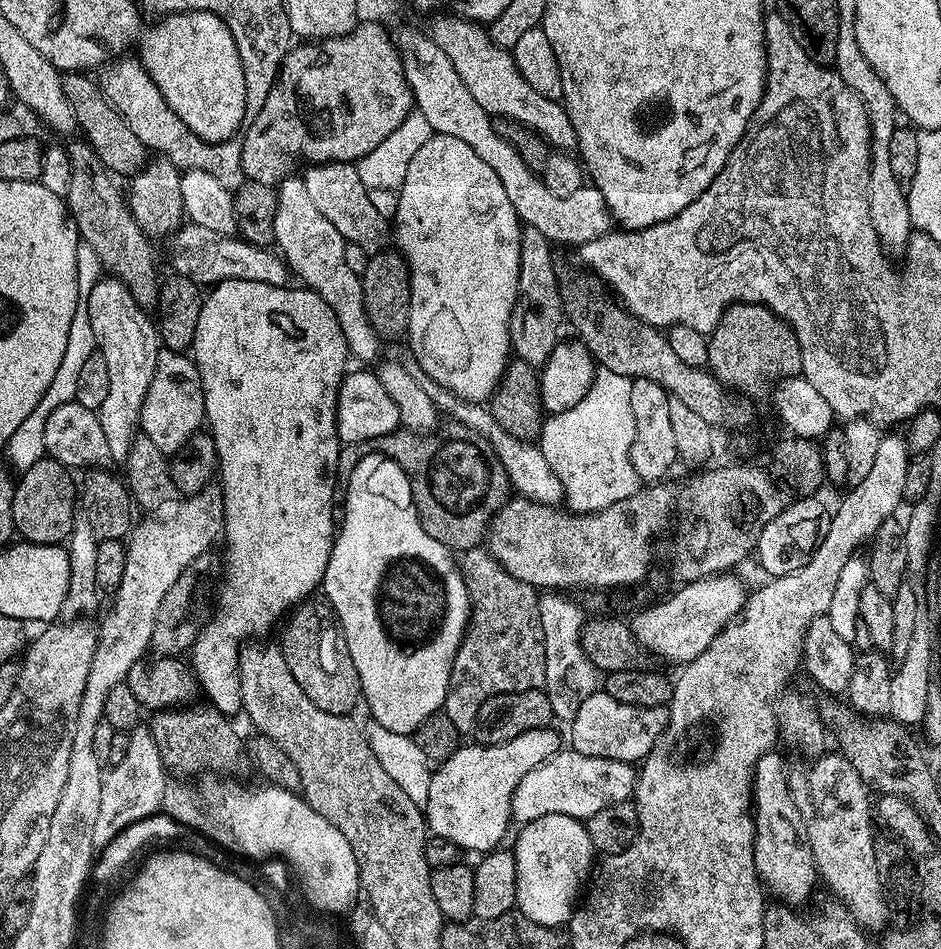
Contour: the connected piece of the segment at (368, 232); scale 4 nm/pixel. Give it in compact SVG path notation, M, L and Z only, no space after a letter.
M333 162L331 164L314 164L305 167L302 179L306 194L318 206L321 214L326 214L334 222L334 230L342 234L345 244L362 246L369 254L383 252L390 244L390 224L384 221L380 208L371 200L370 189L358 178L358 170L352 162Z

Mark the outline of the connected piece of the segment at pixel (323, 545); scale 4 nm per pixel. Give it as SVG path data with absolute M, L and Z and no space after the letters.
M227 280L221 284L215 285L205 295L204 305L202 306L202 314L198 314L198 330L194 334L194 342L190 349L190 355L193 360L196 361L198 366L198 374L202 378L202 390L204 391L204 418L206 421L207 431L212 433L214 438L214 446L218 450L218 458L220 459L220 467L218 469L218 483L221 492L224 493L224 531L222 533L222 545L224 544L224 585L220 588L220 597L215 597L214 611L211 613L210 619L204 628L198 634L198 638L193 642L190 649L190 667L195 675L196 683L199 691L208 695L207 703L211 707L217 708L223 716L232 718L235 717L235 712L239 713L242 708L242 690L240 689L240 653L242 651L242 645L249 638L260 638L263 632L268 632L272 627L279 625L281 621L289 615L290 612L297 605L302 604L313 595L312 592L321 587L324 582L324 575L326 574L326 566L330 562L330 554L332 553L332 542L336 539L336 533L338 531L337 517L332 517L332 511L337 511L338 508L338 492L336 496L336 479L338 479L338 458L340 457L340 450L342 447L342 441L338 434L338 426L336 425L336 403L340 397L340 387L344 381L346 375L346 369L349 367L348 360L350 361L350 353L348 351L348 343L346 338L342 334L342 326L338 324L338 318L334 316L334 310L330 310L330 306L326 306L326 302L321 298L318 293L309 290L307 287L299 286L300 288L292 288L293 286L285 286L279 288L278 286L266 286L266 282L242 282L241 280Z

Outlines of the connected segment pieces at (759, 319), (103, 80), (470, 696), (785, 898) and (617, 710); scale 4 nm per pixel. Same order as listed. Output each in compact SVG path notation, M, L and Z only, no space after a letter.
M732 304L722 314L720 325L707 337L707 367L725 389L741 388L750 394L767 380L779 382L802 373L800 343L792 327L774 310L761 304Z
M116 58L111 62L105 63L98 72L98 83L102 94L118 110L118 114L134 130L138 142L144 144L149 153L157 157L169 160L175 168L181 170L202 170L212 174L224 188L236 190L245 183L246 177L242 170L242 146L240 140L233 138L224 140L220 144L207 144L162 98L162 90L154 84L150 74L140 63L139 59L124 60Z
M484 546L466 550L458 563L468 583L473 613L460 655L452 667L442 712L462 734L468 734L486 698L518 690L543 689L546 646L537 589L506 571Z
M773 750L758 758L756 774L752 778L752 812L756 822L754 866L763 887L771 895L773 892L777 901L789 906L804 906L818 885L816 859L804 835L804 823L788 785L790 764L778 753Z
M597 690L578 706L576 715L570 721L572 727L571 751L598 758L621 760L630 765L643 761L645 756L660 740L660 735L668 728L667 707L634 706L610 698L610 694Z

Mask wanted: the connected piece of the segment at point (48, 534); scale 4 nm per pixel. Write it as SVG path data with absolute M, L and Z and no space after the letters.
M45 458L34 462L30 470L19 473L12 490L12 519L17 533L29 544L63 545L72 534L78 519L78 484L72 481L73 473L57 460Z

